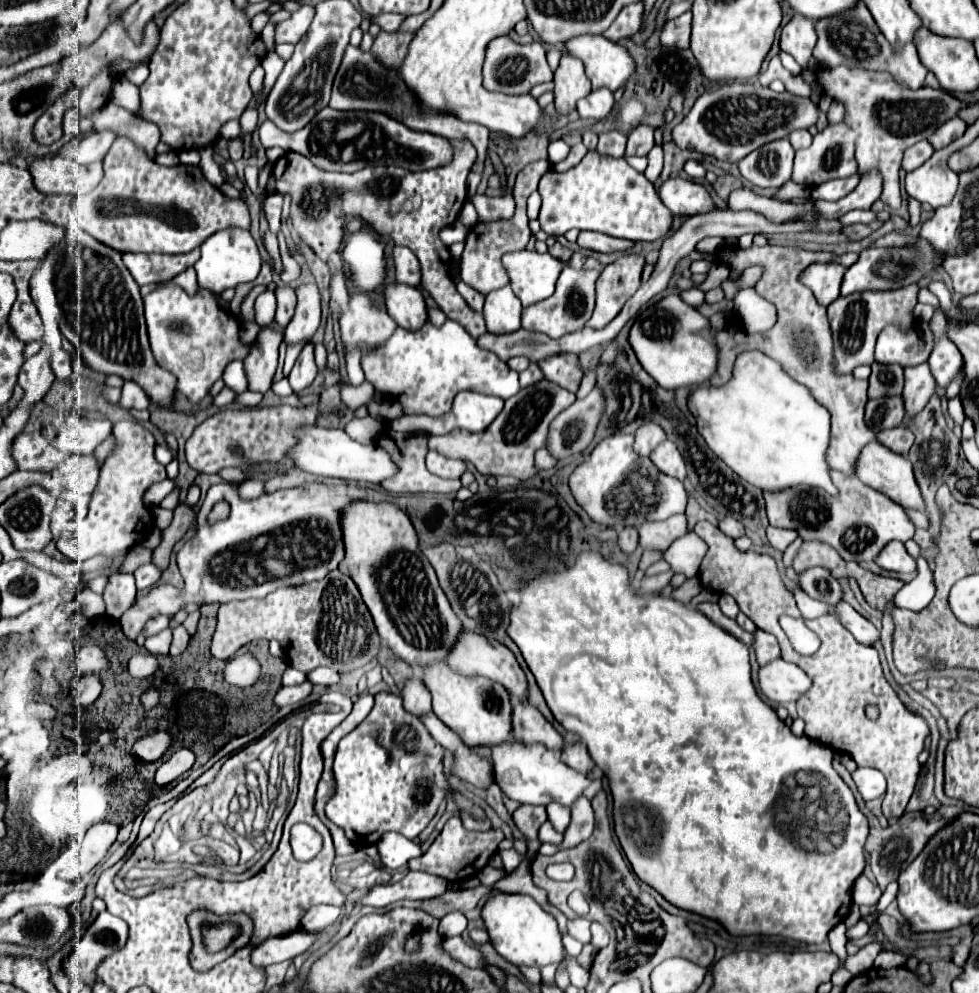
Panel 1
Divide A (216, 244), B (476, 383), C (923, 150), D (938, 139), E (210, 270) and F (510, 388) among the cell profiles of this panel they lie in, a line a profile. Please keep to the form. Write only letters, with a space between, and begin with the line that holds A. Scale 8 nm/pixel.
A E
B F
C
D

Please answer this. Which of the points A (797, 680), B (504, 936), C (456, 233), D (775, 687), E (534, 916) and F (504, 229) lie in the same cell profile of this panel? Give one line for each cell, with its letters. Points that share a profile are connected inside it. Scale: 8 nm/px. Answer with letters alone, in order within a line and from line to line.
A D
B E
C
F

